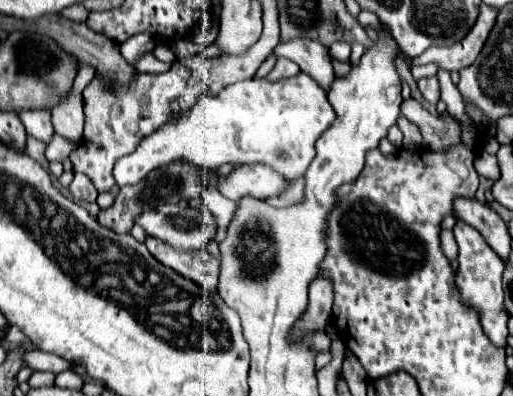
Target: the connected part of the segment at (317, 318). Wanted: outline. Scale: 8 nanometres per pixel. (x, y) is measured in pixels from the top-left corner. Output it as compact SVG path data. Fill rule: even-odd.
M319 276L309 286L309 308L303 314L303 320L299 320L299 324L295 326L293 336L299 338L309 330L325 328L331 318L331 306L333 306L331 278Z

